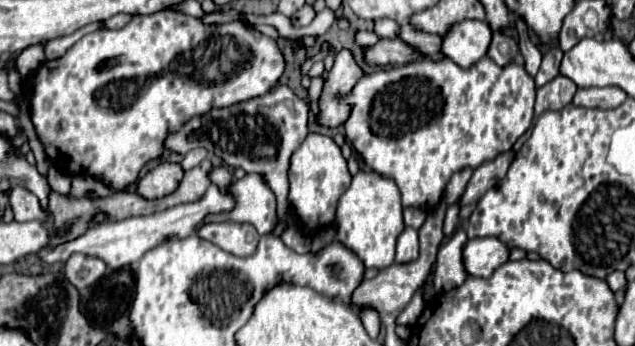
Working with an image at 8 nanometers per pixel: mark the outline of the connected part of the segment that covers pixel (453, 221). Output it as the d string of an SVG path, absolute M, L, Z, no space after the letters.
M449 205L447 215L445 215L445 227L443 233L451 235L459 227L459 205Z

